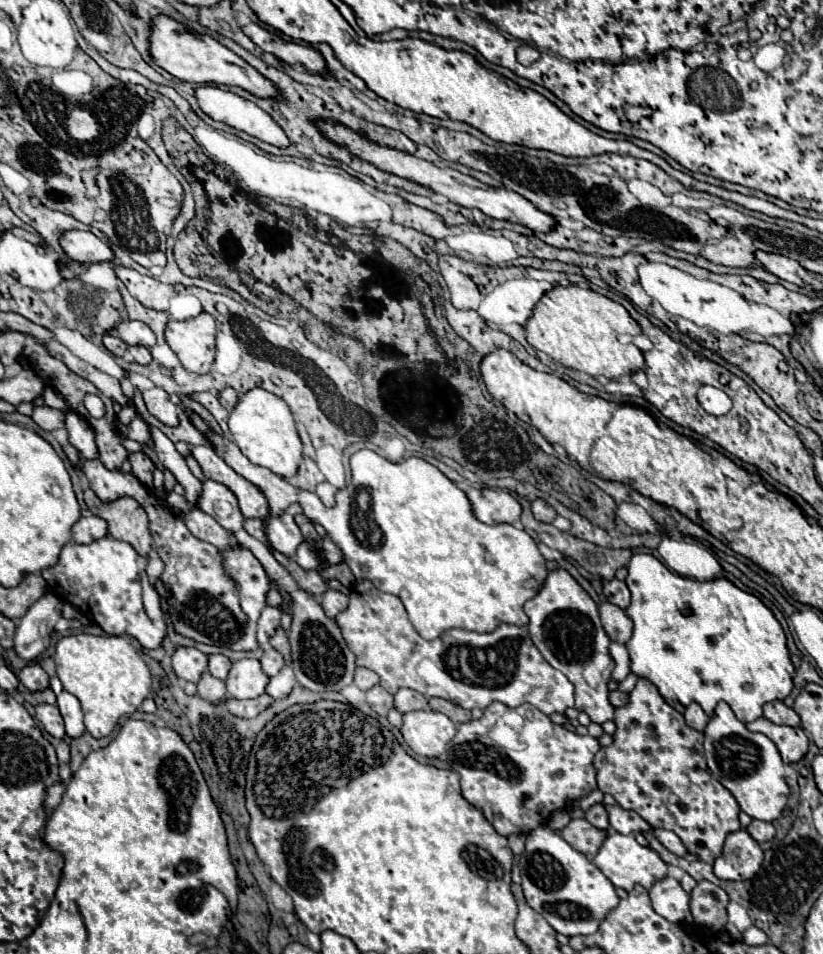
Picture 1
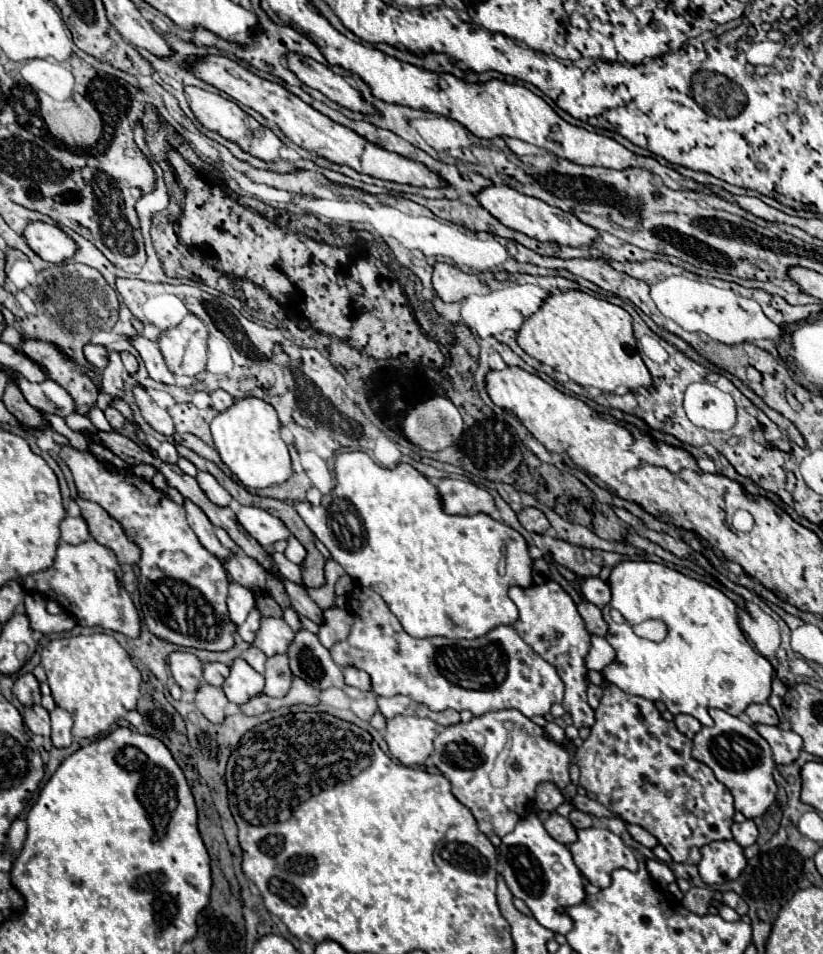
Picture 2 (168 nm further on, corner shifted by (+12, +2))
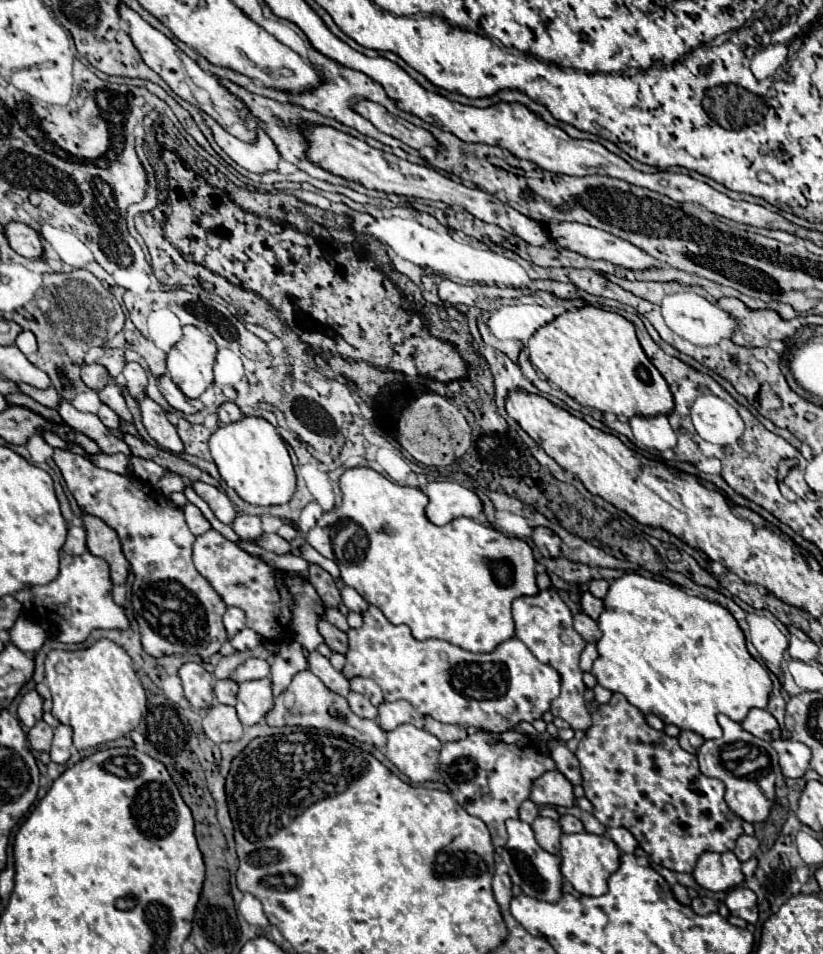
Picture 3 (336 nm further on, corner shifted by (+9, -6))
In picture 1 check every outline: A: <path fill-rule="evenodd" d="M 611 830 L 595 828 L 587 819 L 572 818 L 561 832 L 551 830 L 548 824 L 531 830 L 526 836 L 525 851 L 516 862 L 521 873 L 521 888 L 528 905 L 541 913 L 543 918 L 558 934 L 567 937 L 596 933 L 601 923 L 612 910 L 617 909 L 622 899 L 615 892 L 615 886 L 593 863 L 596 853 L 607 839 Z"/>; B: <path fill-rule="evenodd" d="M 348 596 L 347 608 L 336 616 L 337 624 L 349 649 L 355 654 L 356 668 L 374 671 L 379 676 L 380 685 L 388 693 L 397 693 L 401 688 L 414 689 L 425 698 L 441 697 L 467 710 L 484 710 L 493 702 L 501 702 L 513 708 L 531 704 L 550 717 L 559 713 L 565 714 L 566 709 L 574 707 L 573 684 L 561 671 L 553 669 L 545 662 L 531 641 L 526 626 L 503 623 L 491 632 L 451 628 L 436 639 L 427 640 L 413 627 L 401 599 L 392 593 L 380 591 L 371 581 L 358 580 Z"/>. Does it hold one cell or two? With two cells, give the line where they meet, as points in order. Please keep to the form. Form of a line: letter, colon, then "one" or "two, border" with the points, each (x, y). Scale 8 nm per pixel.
A: two, border (560, 832), (559, 834), (564, 840), (591, 860)
B: one

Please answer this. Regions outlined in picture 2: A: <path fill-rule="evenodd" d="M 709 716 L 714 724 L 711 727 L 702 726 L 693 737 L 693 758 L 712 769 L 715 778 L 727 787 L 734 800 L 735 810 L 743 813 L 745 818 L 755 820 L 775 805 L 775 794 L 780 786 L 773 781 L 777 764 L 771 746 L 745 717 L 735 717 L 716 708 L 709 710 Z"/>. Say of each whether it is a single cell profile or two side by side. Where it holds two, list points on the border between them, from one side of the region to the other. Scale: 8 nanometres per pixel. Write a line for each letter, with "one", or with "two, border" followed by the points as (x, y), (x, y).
A: one

